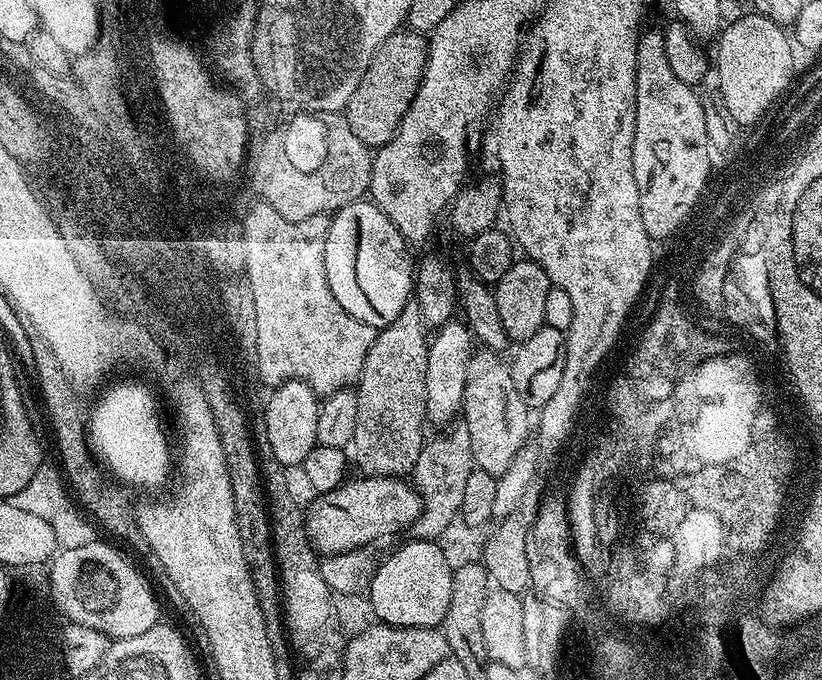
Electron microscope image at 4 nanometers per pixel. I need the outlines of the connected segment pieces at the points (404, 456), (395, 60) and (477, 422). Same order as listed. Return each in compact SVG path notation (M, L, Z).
M414 302L408 303L402 314L394 322L379 329L366 354L362 374L354 391L358 398L358 426L354 426L354 438L350 445L350 460L361 468L364 476L407 477L418 462L426 443L424 428L424 394L426 392L426 358L428 357L429 337L426 335L424 319L420 308Z
M411 30L396 31L372 56L362 82L358 82L346 109L350 130L369 149L375 150L390 142L418 90L427 61L425 37Z
M473 351L466 366L462 409L462 422L470 434L473 465L497 478L508 469L510 462L514 462L514 458L530 436L530 424L524 420L512 420L512 412L508 409L510 368L507 363L500 364L500 359L501 357L494 352Z

